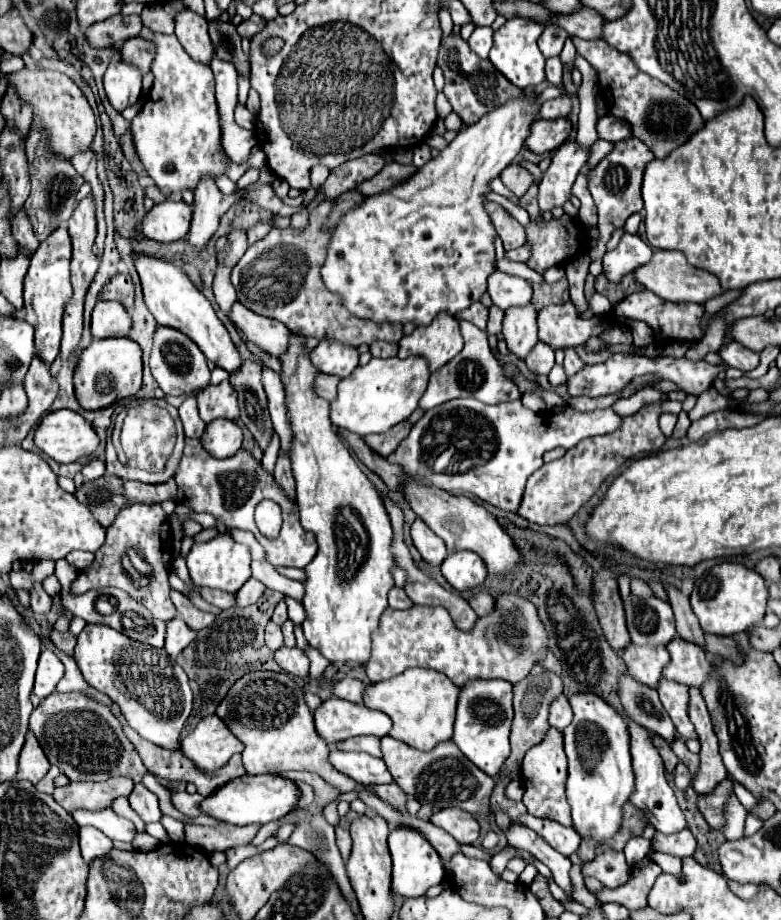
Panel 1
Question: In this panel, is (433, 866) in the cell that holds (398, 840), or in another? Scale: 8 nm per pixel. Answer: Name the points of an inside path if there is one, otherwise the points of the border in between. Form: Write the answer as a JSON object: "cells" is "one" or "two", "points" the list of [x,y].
{"cells":"one","points":[[413,855]]}

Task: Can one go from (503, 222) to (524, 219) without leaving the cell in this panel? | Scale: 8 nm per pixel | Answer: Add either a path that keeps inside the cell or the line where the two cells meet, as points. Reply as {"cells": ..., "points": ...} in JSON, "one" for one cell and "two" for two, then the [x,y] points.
{"cells":"two","points":[[488,202],[494,201],[494,203],[499,203],[525,227]]}

